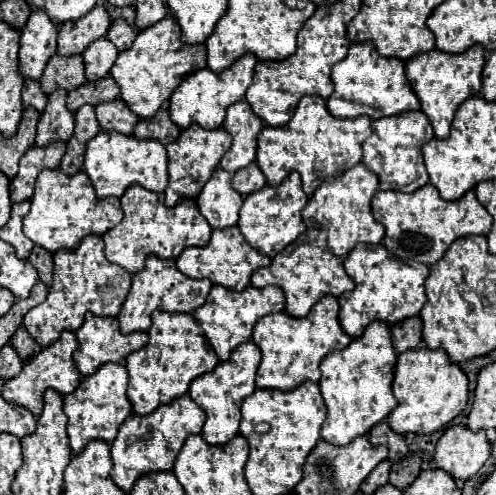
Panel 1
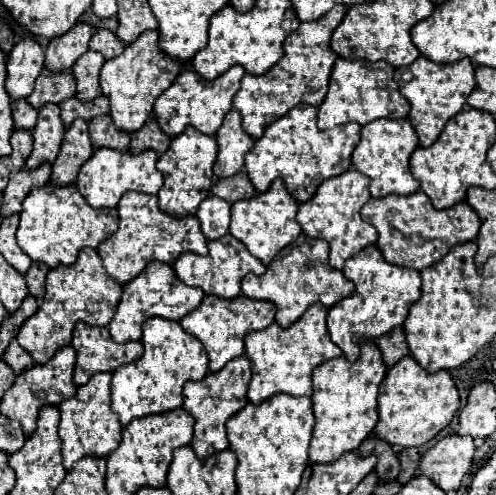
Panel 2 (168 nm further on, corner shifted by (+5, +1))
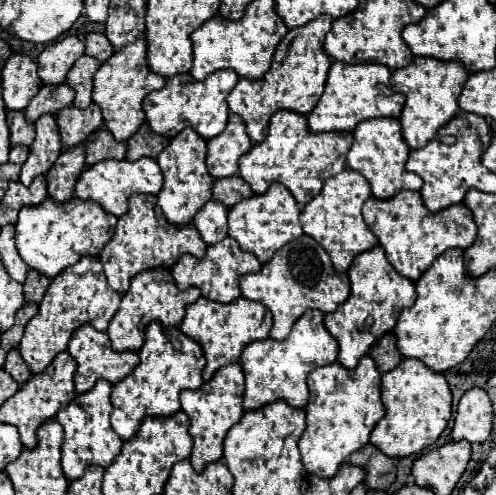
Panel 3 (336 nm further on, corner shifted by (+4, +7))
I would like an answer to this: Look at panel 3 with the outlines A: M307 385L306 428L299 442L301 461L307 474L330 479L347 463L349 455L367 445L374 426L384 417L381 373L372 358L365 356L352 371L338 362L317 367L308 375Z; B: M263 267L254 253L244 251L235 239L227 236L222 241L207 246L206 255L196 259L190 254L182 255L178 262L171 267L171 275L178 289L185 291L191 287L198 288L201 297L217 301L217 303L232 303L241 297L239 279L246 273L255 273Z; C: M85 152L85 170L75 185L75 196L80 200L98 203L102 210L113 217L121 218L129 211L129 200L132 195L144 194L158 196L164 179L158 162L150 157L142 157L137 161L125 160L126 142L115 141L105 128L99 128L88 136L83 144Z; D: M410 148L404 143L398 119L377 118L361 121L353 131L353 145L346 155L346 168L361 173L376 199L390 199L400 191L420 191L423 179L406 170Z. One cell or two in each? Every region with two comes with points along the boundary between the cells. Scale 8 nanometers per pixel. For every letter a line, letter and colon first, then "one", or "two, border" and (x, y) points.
A: one
B: one
C: two, border (124, 160), (102, 159), (86, 167)
D: one

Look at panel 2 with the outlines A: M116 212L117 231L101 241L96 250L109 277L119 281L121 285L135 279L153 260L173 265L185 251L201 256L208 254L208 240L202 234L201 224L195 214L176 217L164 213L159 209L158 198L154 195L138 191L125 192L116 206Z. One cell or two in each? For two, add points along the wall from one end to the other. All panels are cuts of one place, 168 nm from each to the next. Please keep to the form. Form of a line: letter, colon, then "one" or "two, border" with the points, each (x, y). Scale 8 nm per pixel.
A: one

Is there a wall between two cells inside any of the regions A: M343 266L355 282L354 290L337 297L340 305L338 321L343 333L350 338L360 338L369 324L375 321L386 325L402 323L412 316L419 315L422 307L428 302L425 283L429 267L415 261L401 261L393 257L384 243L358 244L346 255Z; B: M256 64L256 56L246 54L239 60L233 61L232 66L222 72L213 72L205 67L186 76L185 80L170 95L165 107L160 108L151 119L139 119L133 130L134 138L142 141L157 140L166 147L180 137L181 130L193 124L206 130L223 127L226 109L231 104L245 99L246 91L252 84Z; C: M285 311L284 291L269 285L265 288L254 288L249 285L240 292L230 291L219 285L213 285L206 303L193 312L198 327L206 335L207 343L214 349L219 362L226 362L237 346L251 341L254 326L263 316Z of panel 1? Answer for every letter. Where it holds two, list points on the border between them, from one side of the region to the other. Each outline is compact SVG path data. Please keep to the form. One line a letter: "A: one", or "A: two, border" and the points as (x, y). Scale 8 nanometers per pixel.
A: one
B: two, border (166, 105), (169, 118), (181, 129)
C: one

